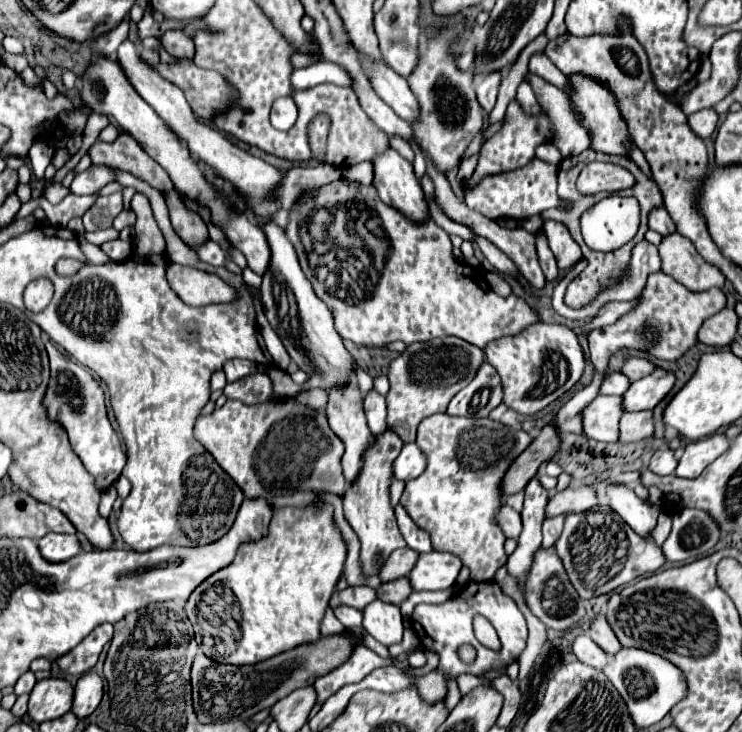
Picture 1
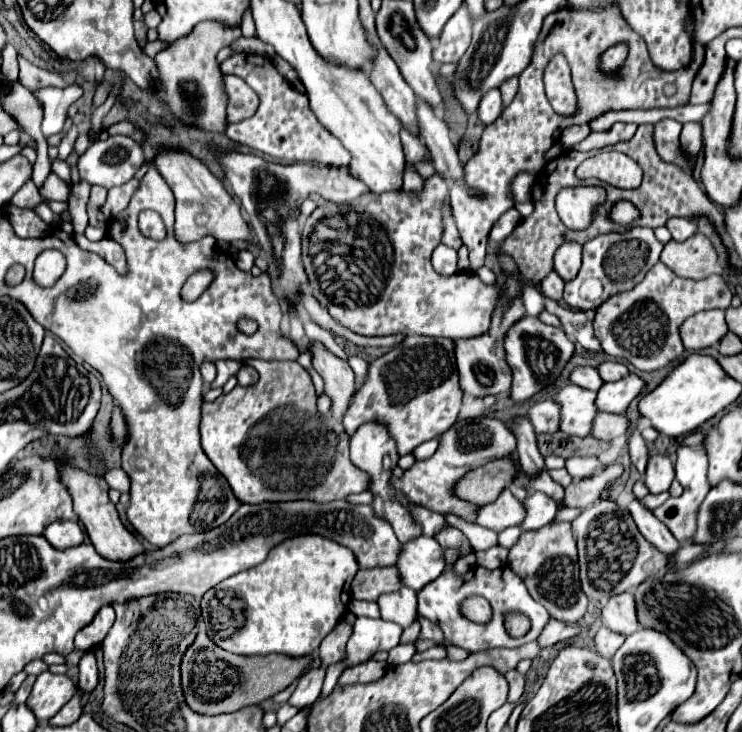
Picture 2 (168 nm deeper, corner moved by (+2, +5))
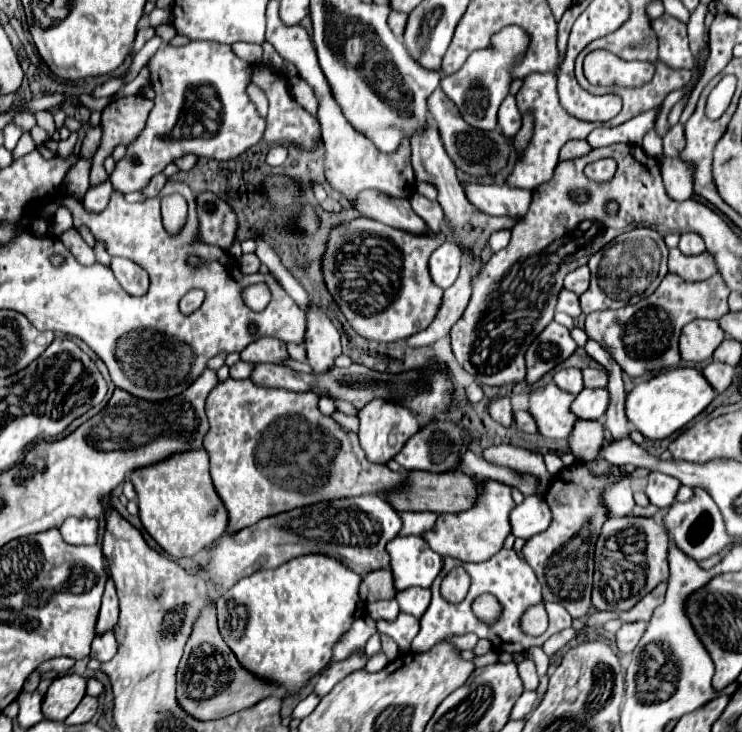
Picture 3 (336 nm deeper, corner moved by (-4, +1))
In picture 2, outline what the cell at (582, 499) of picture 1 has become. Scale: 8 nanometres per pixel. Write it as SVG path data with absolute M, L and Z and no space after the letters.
M533 492L533 494L527 496L525 502L523 502L523 506L525 506L525 510L527 510L527 516L525 516L521 528L523 528L523 530L539 530L539 528L547 526L547 524L553 520L555 512L559 510L557 504L559 504L559 502L553 500L553 498L549 498L547 494L543 494L543 492Z

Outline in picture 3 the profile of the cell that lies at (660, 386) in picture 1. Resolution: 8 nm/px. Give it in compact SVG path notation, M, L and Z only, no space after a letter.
M583 388L571 402L571 412L581 420L597 420L609 406L609 392L605 388Z

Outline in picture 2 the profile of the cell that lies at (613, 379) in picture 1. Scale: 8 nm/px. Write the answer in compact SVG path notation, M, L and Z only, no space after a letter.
M575 368L569 380L573 384L579 384L581 388L587 388L587 390L593 390L593 392L597 392L605 384L603 378L599 376L597 368Z

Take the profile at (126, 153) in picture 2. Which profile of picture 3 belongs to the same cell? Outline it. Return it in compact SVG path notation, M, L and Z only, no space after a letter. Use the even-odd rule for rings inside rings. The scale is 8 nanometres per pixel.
M195 40L189 42L187 46L171 46L171 44L161 44L161 48L149 58L147 68L151 72L151 86L155 90L155 106L149 114L147 126L141 132L141 136L127 146L127 154L123 160L117 162L113 174L111 174L111 184L115 190L121 192L137 192L143 190L149 180L163 172L167 164L175 162L177 158L183 158L185 154L197 154L203 158L211 160L229 160L237 158L251 146L255 146L265 132L265 118L259 116L255 104L247 96L247 86L251 84L251 64L241 60L239 56L233 54L231 46L219 44L213 40ZM199 86L211 86L217 94L217 100L221 104L221 110L213 110L209 104L203 100L197 100L201 104L191 104L189 96L199 88Z

